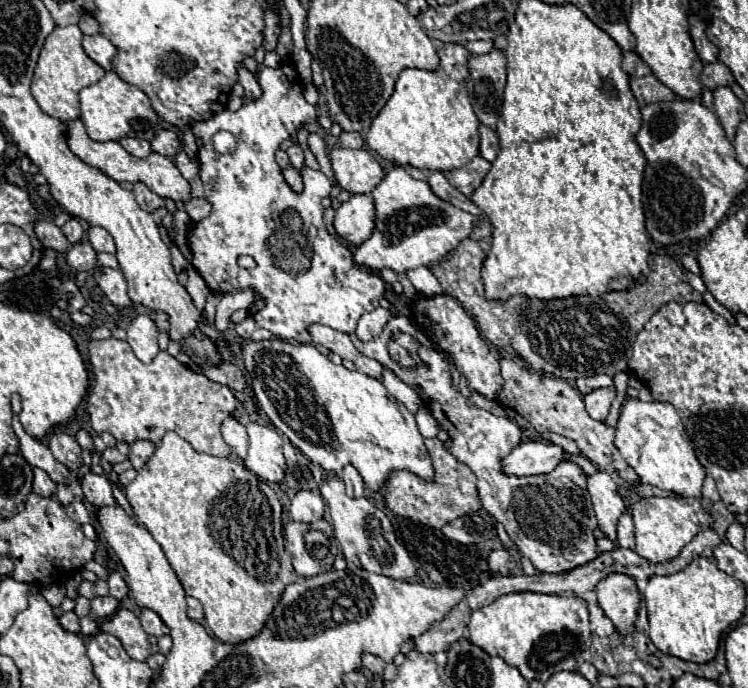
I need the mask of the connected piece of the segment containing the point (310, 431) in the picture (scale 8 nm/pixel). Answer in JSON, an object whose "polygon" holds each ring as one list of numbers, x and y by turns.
{"polygon":[[260,340,244,344,244,366,252,376,252,388,258,404,272,420,276,430,290,438,290,442,306,454,314,464,320,464,328,472,340,472,348,462,356,466,366,486,378,490,384,486,392,470,410,470,426,480,434,476,424,438,418,432,414,414,400,404,380,380,348,370,342,364,330,362,312,344,286,344,282,340]]}

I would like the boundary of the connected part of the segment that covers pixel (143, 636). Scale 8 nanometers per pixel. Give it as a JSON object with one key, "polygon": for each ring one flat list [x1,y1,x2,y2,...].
{"polygon":[[118,608,112,616,98,622,102,632,108,632,116,636,122,646,126,648,126,654,134,660,146,660,150,656,150,644,148,634,142,630,140,620,134,616,134,612,126,608]]}

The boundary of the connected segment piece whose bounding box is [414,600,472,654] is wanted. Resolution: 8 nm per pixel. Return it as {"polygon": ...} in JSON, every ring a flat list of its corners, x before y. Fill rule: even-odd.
{"polygon":[[462,600,442,622,436,622,428,632,416,638,414,648,418,652,428,652,428,654,448,650,454,642,458,642,464,636,470,612,472,610,466,606,466,600]]}

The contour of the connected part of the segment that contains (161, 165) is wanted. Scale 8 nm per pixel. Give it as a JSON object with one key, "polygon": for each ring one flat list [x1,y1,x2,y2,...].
{"polygon":[[80,120,68,122,68,146,70,150,82,158,84,162,88,162,90,166,102,170,104,174,108,174,110,178,114,178,116,182,144,182,154,194,158,194,160,198,170,198,174,202,182,202,186,204,186,200,190,200,190,182,180,174,180,170,176,168,176,164,162,156,152,152,148,158,136,158,132,154,128,154,118,142,94,142,88,138,84,124]]}

